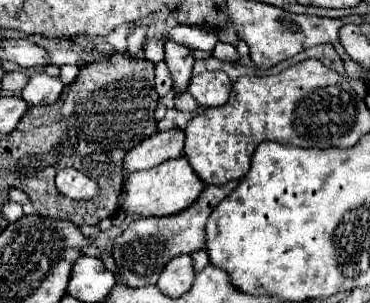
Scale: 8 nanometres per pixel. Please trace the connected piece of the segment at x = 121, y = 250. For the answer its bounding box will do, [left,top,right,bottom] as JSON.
[114,181,238,287]

